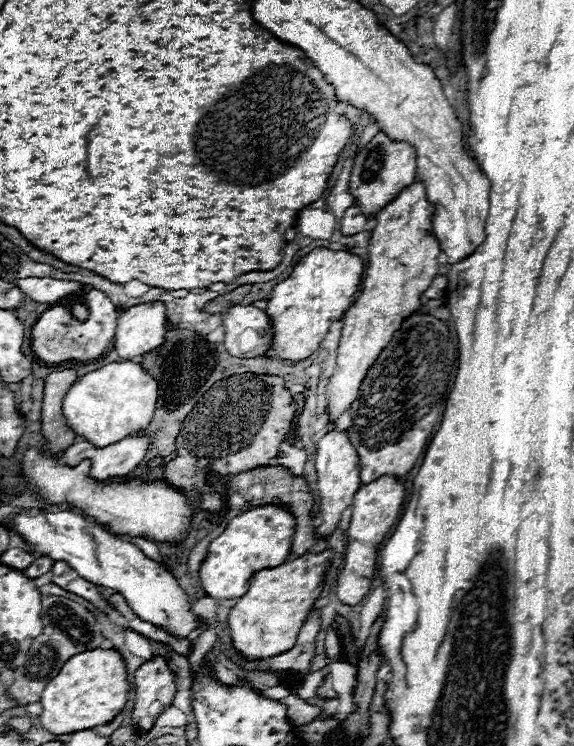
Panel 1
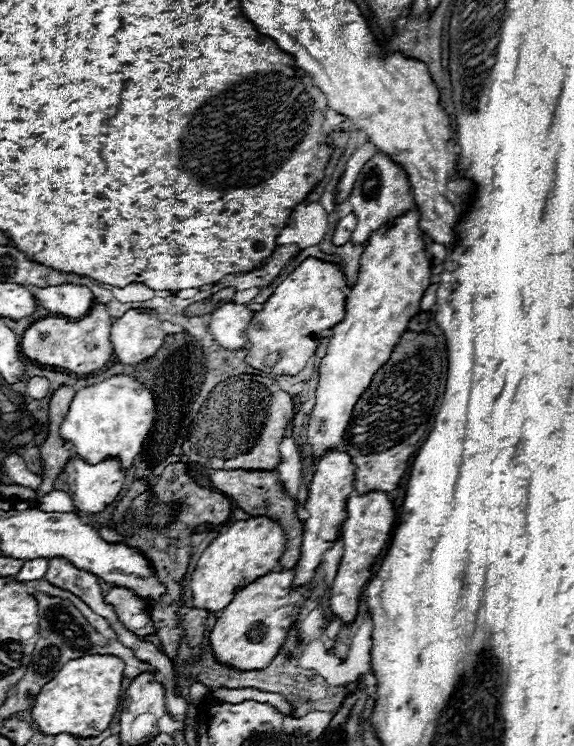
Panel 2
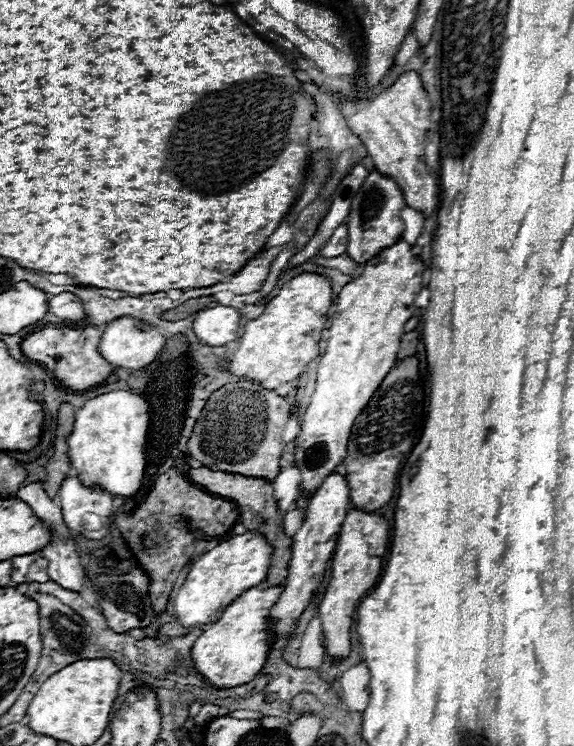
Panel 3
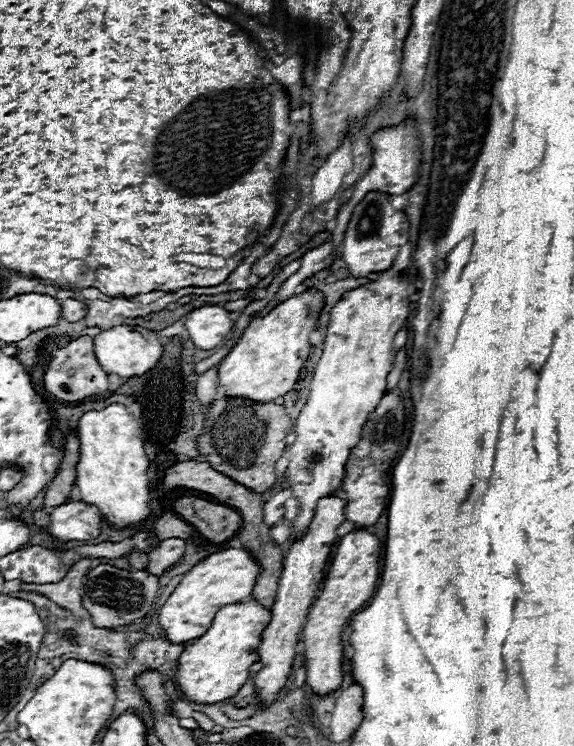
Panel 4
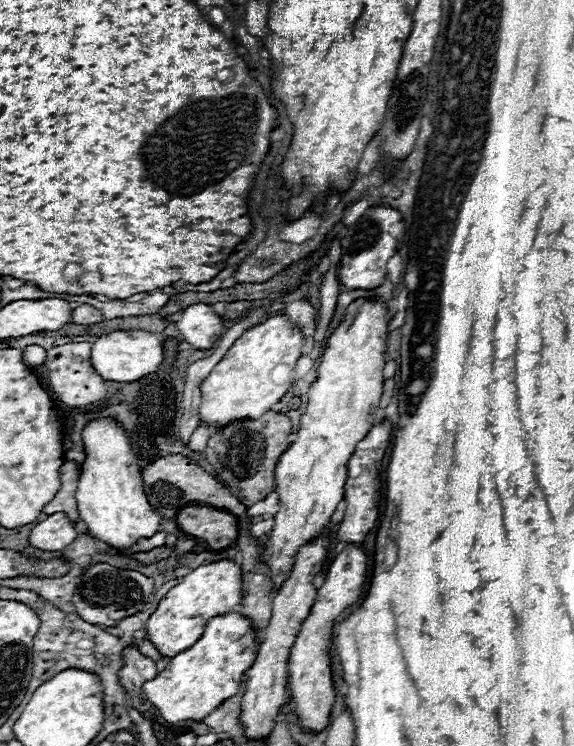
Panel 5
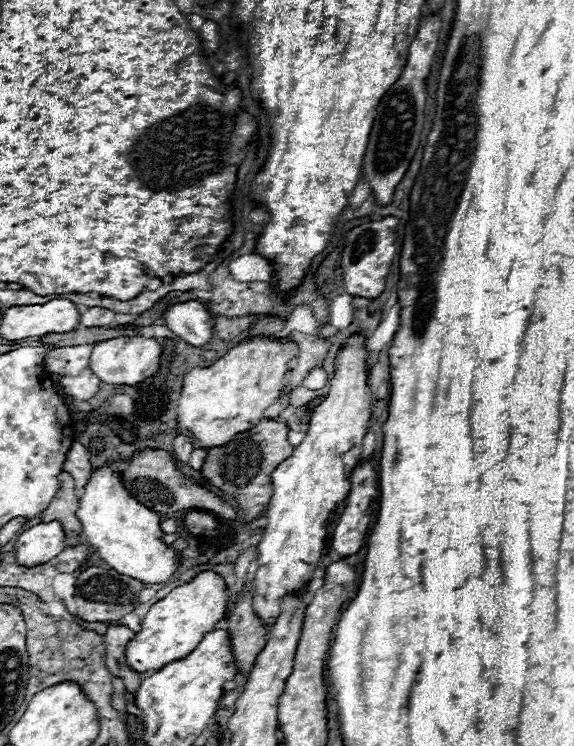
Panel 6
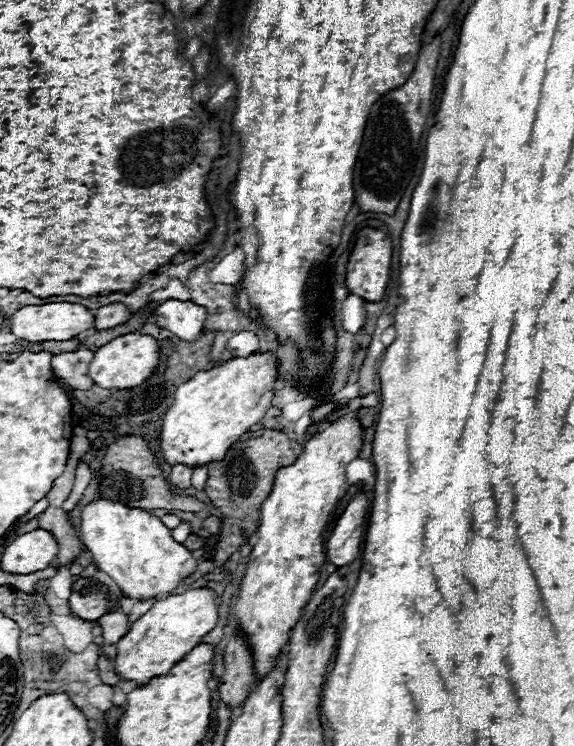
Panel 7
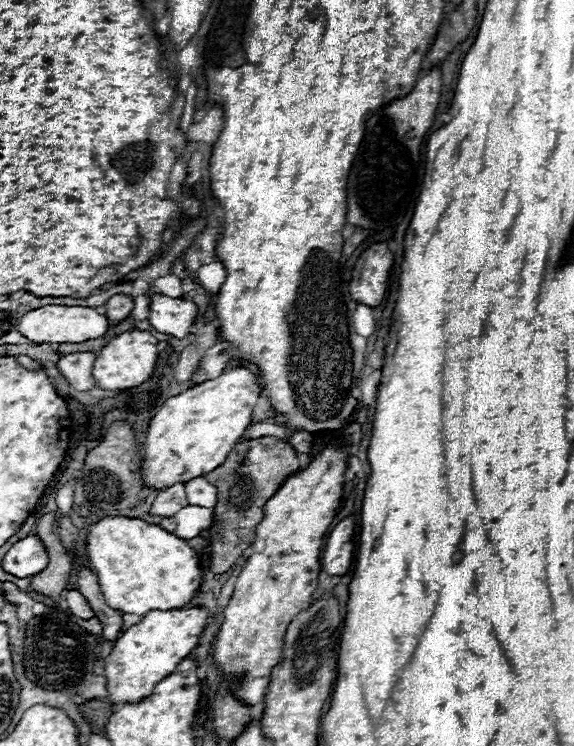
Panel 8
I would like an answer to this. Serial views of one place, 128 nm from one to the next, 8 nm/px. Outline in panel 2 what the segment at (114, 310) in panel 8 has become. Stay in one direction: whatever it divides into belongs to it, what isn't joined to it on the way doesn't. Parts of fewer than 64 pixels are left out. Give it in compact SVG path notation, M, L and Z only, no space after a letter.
M74 284L40 288L36 290L36 298L40 300L40 306L46 308L48 312L72 320L84 318L94 304L92 292L86 286L74 286Z

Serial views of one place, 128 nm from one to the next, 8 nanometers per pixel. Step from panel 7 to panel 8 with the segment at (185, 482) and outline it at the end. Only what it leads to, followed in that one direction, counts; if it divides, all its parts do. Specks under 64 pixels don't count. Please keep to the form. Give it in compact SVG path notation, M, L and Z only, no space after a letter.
M174 484L172 488L168 488L156 496L156 500L152 502L152 508L150 508L150 516L160 516L160 518L174 516L186 504L188 504L188 500L186 500L186 492L184 492L184 484Z

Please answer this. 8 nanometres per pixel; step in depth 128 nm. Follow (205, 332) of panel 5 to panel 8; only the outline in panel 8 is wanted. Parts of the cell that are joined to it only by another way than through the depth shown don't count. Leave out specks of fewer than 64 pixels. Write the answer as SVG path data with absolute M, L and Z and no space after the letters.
M164 294L150 296L150 316L148 322L160 334L172 334L184 338L190 332L198 316L198 306L184 298L170 298Z

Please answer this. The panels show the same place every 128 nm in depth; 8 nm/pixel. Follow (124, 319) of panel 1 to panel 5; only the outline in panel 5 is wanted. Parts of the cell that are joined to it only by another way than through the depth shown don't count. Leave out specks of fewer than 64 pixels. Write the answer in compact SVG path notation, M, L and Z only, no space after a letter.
M116 330L106 336L100 336L92 344L92 352L90 352L92 368L104 380L110 382L124 382L124 384L136 382L156 372L160 362L162 362L162 344L156 340L152 332L144 332L144 330Z

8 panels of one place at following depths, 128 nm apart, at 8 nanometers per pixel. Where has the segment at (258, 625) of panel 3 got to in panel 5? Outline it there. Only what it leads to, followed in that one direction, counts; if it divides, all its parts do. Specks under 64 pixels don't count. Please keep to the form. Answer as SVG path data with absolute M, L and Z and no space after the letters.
M238 612L216 616L208 622L202 638L192 648L170 658L168 666L142 686L142 692L156 708L156 714L164 722L172 724L170 730L184 728L180 722L202 722L224 700L238 694L242 676L252 666L258 646L260 638L254 634L250 620L246 620Z

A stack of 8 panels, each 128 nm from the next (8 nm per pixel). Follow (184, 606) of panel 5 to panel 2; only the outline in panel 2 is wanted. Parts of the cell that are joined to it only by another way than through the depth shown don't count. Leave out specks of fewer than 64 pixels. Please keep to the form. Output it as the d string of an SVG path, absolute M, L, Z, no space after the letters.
M248 518L244 522L234 522L224 534L212 540L212 544L202 552L196 570L190 574L192 608L208 610L210 614L226 608L238 588L252 584L256 578L268 574L280 560L286 546L286 536L282 528L268 518Z

